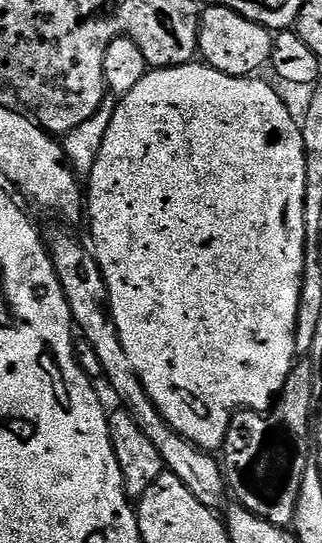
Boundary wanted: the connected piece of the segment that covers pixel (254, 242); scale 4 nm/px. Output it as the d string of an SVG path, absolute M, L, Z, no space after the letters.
M203 63L175 65L169 69L152 69L142 79L142 83L137 83L129 93L123 94L115 102L113 118L106 129L105 139L102 140L102 147L98 151L97 162L94 163L92 173L86 177L86 221L88 217L88 225L92 228L90 248L96 261L100 264L100 275L108 288L108 302L112 308L112 321L118 327L118 335L122 339L122 348L126 350L126 356L130 358L130 364L133 365L134 371L138 371L138 379L142 379L142 387L146 387L146 391L150 395L154 407L158 407L162 419L166 419L166 423L170 423L170 427L174 427L174 431L178 431L187 441L194 443L200 449L209 451L216 451L220 444L223 446L229 440L228 428L232 425L232 412L235 409L257 409L260 415L267 414L268 410L276 404L276 398L283 391L286 379L290 375L293 364L298 357L295 349L295 331L296 320L298 319L298 299L300 298L302 275L304 274L304 244L306 243L306 219L304 218L304 204L306 203L306 151L302 143L301 122L297 118L296 121L292 118L292 113L288 110L287 103L266 82L259 81L260 79L256 75L231 77Z

